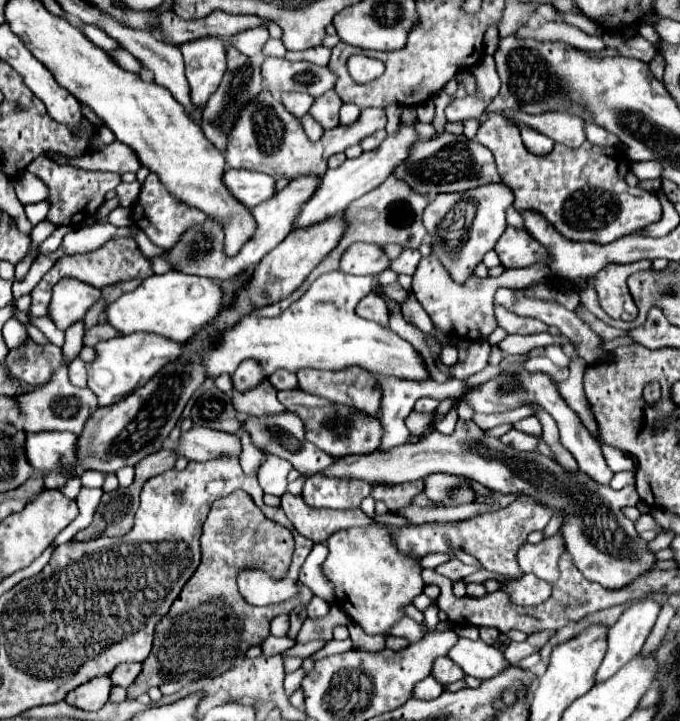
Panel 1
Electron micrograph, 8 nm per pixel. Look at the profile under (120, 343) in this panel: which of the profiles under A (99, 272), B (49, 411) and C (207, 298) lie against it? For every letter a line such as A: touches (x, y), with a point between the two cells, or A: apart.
A: apart
B: touches (93, 393)
C: touches (155, 334)

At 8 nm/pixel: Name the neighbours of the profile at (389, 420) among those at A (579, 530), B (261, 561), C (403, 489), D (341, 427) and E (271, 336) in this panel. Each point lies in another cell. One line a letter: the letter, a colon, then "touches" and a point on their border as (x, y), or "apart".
A: touches (393, 446)
B: apart
C: apart
D: touches (382, 429)
E: touches (402, 378)

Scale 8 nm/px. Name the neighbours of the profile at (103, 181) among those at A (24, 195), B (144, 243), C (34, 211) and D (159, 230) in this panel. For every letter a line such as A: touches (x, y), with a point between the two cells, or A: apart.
A: touches (41, 180)
B: apart
C: touches (50, 207)
D: apart

